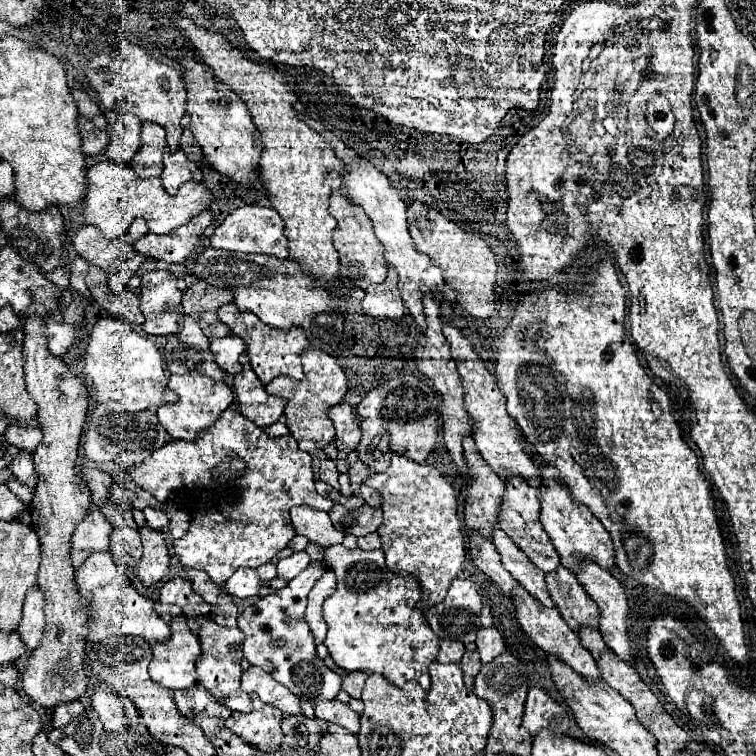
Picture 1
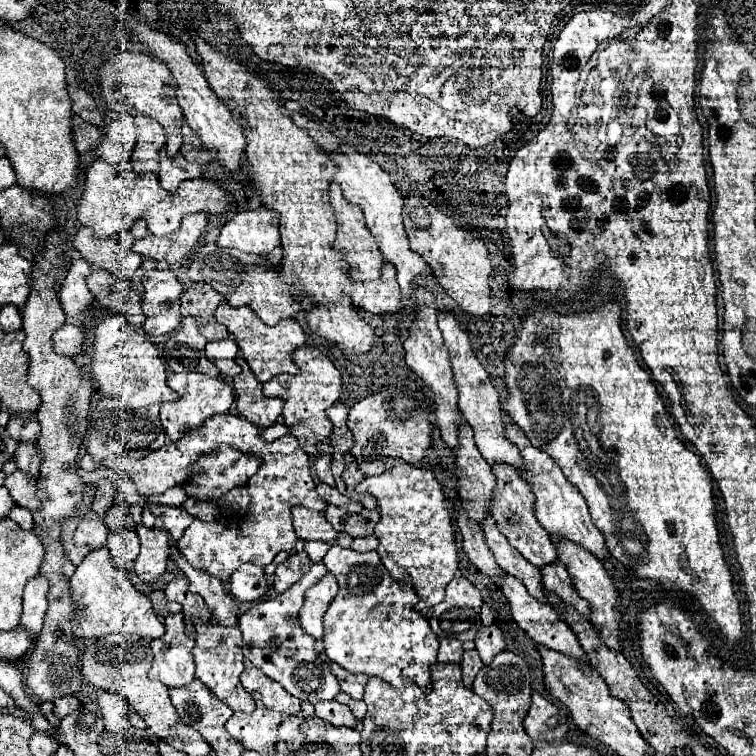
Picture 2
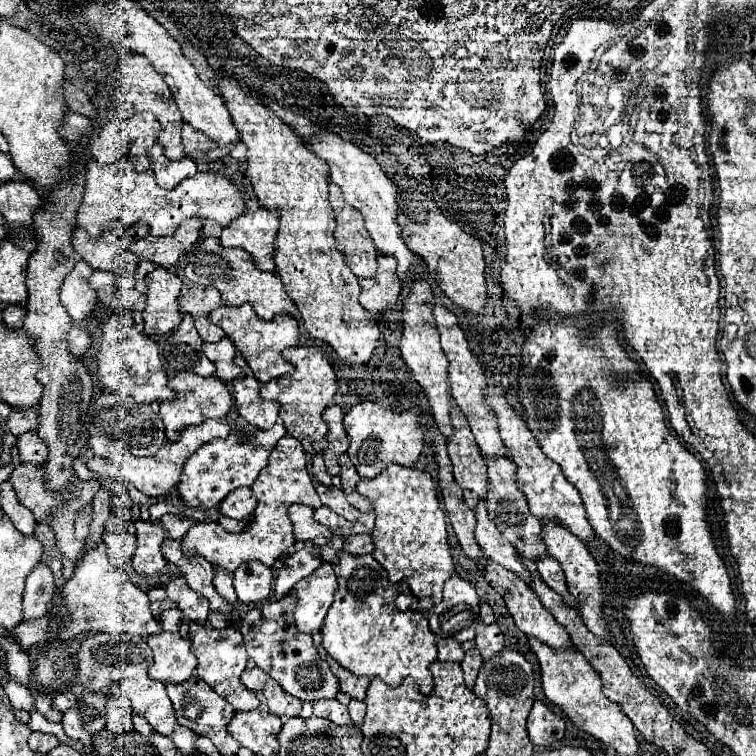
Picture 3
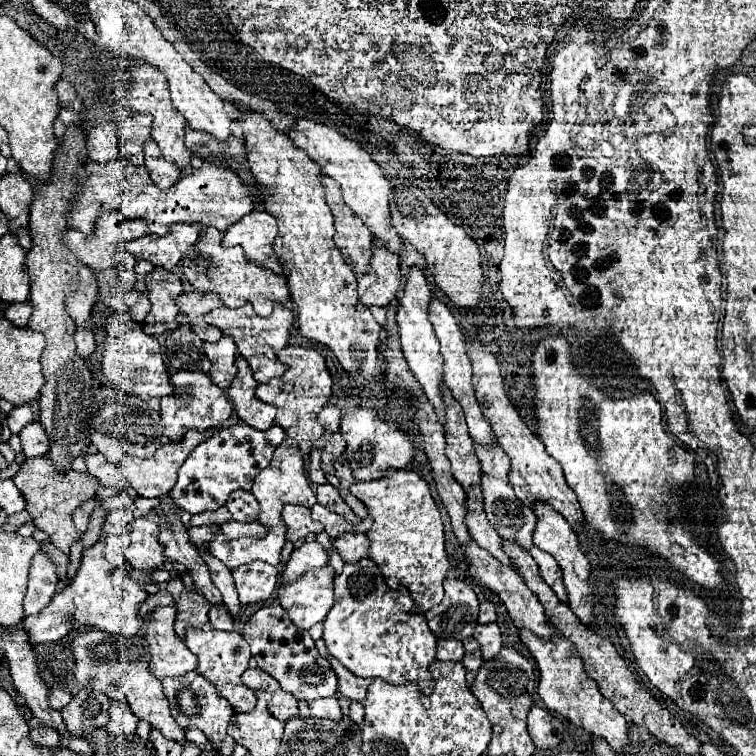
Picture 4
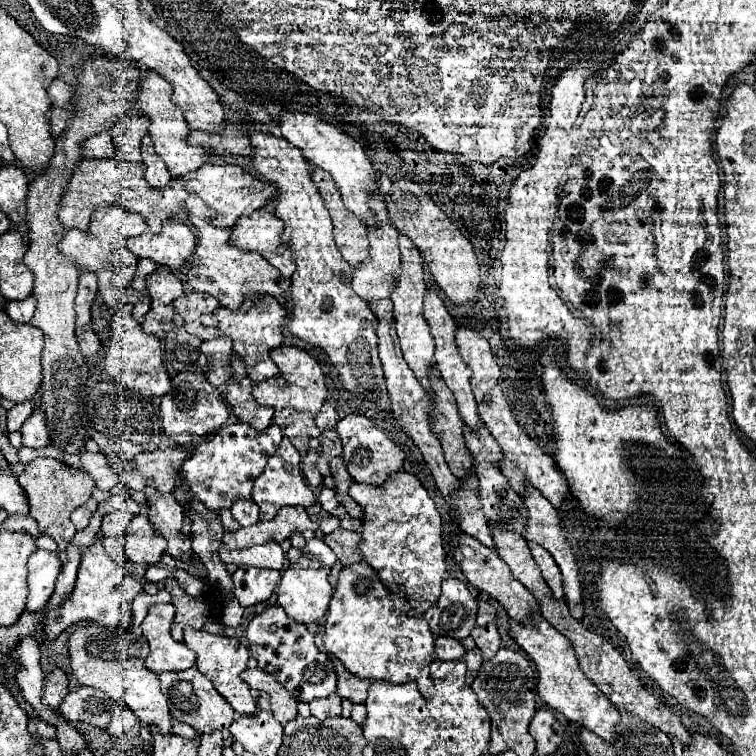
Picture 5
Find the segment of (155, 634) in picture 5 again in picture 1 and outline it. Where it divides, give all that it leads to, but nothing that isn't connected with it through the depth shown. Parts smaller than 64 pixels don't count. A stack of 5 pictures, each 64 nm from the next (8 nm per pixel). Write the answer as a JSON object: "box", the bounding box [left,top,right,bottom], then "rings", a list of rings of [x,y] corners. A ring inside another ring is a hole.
{"box":[150,616,200,690],"rings":[[[174,616],[168,642],[154,644],[150,678],[168,690],[186,690],[196,684],[194,664],[200,654],[200,640],[186,626],[186,618]]]}

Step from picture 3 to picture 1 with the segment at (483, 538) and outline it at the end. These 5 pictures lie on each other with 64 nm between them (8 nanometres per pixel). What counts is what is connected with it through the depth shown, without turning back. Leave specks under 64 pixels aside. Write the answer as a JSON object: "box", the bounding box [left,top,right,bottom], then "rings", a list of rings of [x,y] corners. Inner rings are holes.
{"box":[492,526,554,608],"rings":[[[494,526],[492,542],[500,554],[504,568],[514,576],[514,580],[518,580],[542,606],[554,608],[554,602],[550,598],[550,594],[546,592],[544,572],[540,568],[536,568],[528,560],[528,556],[520,548],[516,548],[516,544],[498,526]]]}

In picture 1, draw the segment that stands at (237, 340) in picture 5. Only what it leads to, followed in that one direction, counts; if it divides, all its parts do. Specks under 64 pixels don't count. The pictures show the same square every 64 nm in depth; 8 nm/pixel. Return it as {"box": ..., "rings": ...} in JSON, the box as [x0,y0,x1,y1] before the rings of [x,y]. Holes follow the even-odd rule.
{"box":[218,302,308,384],"rings":[[[232,302],[218,310],[218,318],[232,330],[234,336],[240,336],[246,342],[246,352],[250,356],[252,370],[264,384],[268,384],[270,380],[274,380],[276,376],[282,376],[282,374],[292,376],[296,380],[304,378],[302,358],[298,358],[298,356],[300,356],[302,348],[308,348],[308,338],[302,328],[290,328],[290,332],[270,328],[270,326],[262,324],[262,320],[258,320],[258,316],[254,316],[250,312],[240,312]]]}

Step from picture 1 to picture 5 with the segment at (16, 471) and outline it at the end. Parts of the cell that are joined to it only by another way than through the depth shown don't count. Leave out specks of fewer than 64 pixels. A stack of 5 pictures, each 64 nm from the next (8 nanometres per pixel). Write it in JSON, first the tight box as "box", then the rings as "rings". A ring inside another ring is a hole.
{"box":[22,406,48,448],"rings":[[[36,406],[30,420],[22,426],[22,442],[30,448],[48,446],[48,428],[46,428],[46,414],[42,412],[42,406]]]}

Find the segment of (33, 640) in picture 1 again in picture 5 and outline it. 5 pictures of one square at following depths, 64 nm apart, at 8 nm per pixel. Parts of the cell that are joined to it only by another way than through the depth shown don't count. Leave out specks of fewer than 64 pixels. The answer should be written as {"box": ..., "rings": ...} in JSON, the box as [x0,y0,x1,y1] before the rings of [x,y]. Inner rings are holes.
{"box":[26,550,60,610],"rings":[[[36,550],[28,558],[28,602],[26,610],[40,610],[54,592],[54,582],[60,572],[60,558],[56,552]]]}

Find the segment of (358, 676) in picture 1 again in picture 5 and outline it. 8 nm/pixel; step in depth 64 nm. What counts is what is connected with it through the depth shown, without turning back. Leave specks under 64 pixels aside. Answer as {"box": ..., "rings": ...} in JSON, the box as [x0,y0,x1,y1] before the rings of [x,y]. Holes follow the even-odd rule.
{"box":[334,660,372,704],"rings":[[[334,660],[334,668],[338,674],[336,692],[354,704],[364,704],[366,696],[368,696],[368,686],[372,684],[372,680],[362,680],[362,678],[350,674],[338,660]]]}

